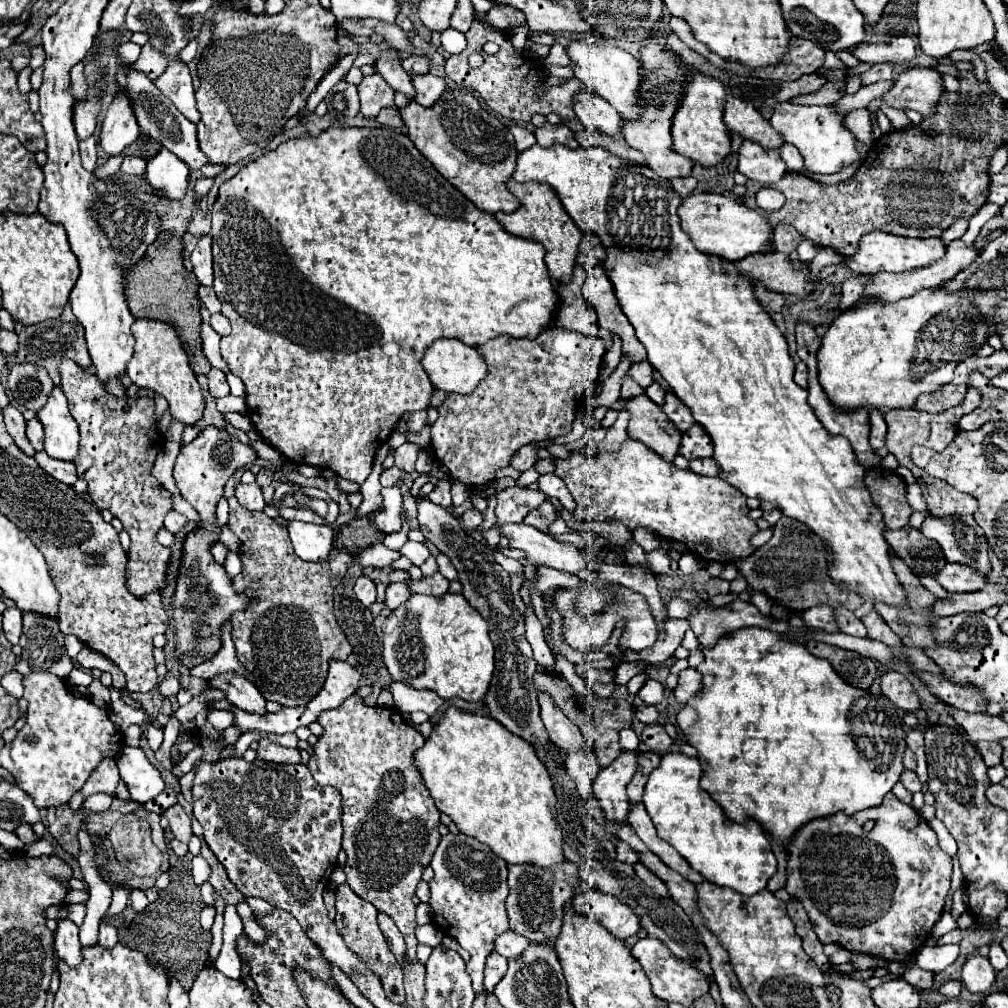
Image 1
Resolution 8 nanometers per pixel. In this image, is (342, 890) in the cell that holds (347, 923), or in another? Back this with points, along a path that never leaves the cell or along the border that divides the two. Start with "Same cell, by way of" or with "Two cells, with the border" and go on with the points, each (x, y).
Same cell, by way of (353, 903)

